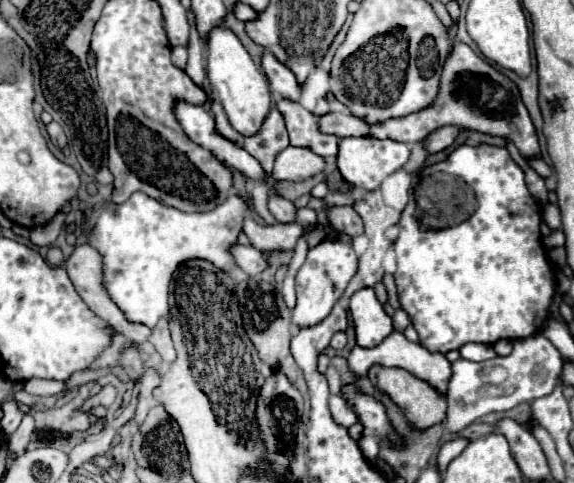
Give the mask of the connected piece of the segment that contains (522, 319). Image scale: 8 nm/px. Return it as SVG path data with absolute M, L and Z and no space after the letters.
M487 143L479 147L459 145L445 161L431 165L431 171L451 171L451 175L463 175L463 179L475 187L475 195L479 195L479 211L467 223L439 231L425 229L419 223L415 203L405 207L401 213L401 233L395 241L395 283L401 307L413 317L413 327L419 333L421 345L429 351L447 353L449 349L459 349L469 341L495 343L499 339L523 339L541 331L555 293L555 279L541 247L541 207L525 185L525 171L511 159L505 147L493 147Z

